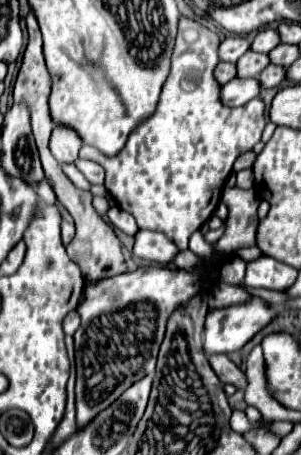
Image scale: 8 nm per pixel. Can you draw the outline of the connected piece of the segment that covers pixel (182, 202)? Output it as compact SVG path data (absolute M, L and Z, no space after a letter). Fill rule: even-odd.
M181 17L169 79L155 113L133 129L119 155L107 157L89 145L79 151L81 159L103 165L107 191L119 209L135 217L139 229L159 231L181 249L187 249L189 237L213 215L235 159L261 141L267 123L261 99L233 109L221 103L221 85L213 75L219 43L217 33L195 19Z

